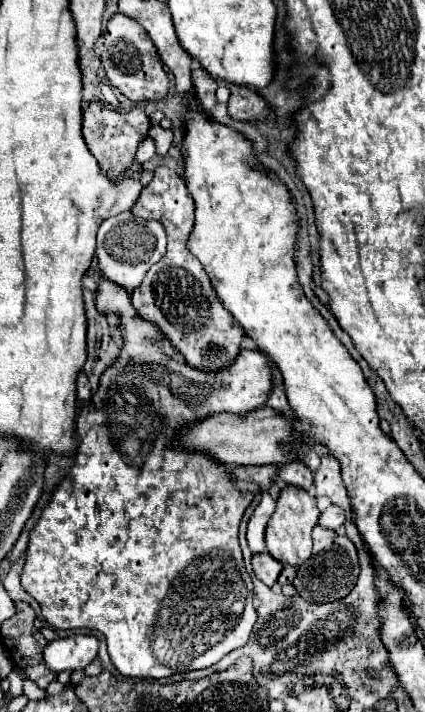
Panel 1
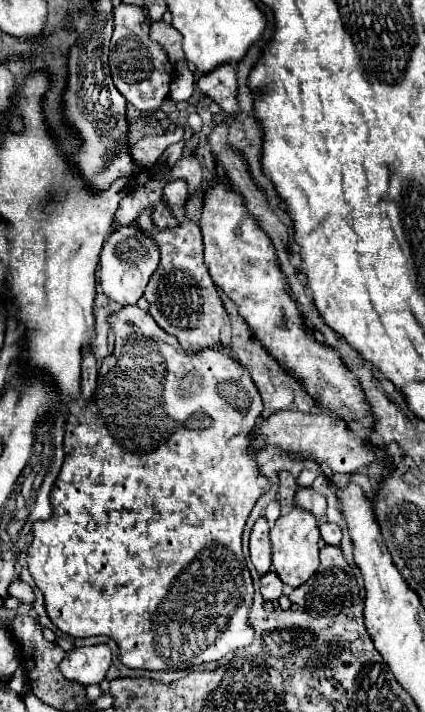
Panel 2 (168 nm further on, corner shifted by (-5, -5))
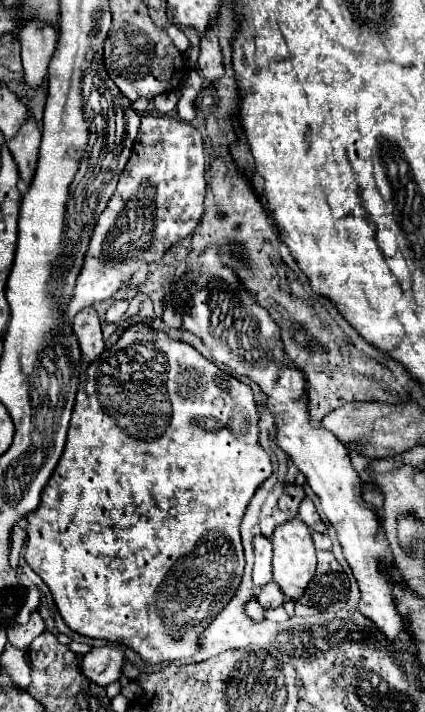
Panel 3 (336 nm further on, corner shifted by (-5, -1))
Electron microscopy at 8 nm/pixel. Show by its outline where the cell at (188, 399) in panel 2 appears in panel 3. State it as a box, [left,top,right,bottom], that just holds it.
[25,323,271,665]

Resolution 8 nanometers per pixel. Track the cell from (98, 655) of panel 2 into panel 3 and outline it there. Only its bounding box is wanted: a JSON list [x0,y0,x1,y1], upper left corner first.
[79,647,123,687]

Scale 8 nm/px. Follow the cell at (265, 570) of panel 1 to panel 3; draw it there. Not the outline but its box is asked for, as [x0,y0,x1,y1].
[257,581,285,609]

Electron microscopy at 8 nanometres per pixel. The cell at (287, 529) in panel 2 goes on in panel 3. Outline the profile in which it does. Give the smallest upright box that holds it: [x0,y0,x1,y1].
[271,517,317,599]

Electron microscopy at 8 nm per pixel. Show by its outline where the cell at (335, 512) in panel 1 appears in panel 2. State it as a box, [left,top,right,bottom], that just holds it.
[319,523,341,547]

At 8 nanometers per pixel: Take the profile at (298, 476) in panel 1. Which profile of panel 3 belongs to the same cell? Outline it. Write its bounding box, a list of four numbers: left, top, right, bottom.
[299,497,327,533]

